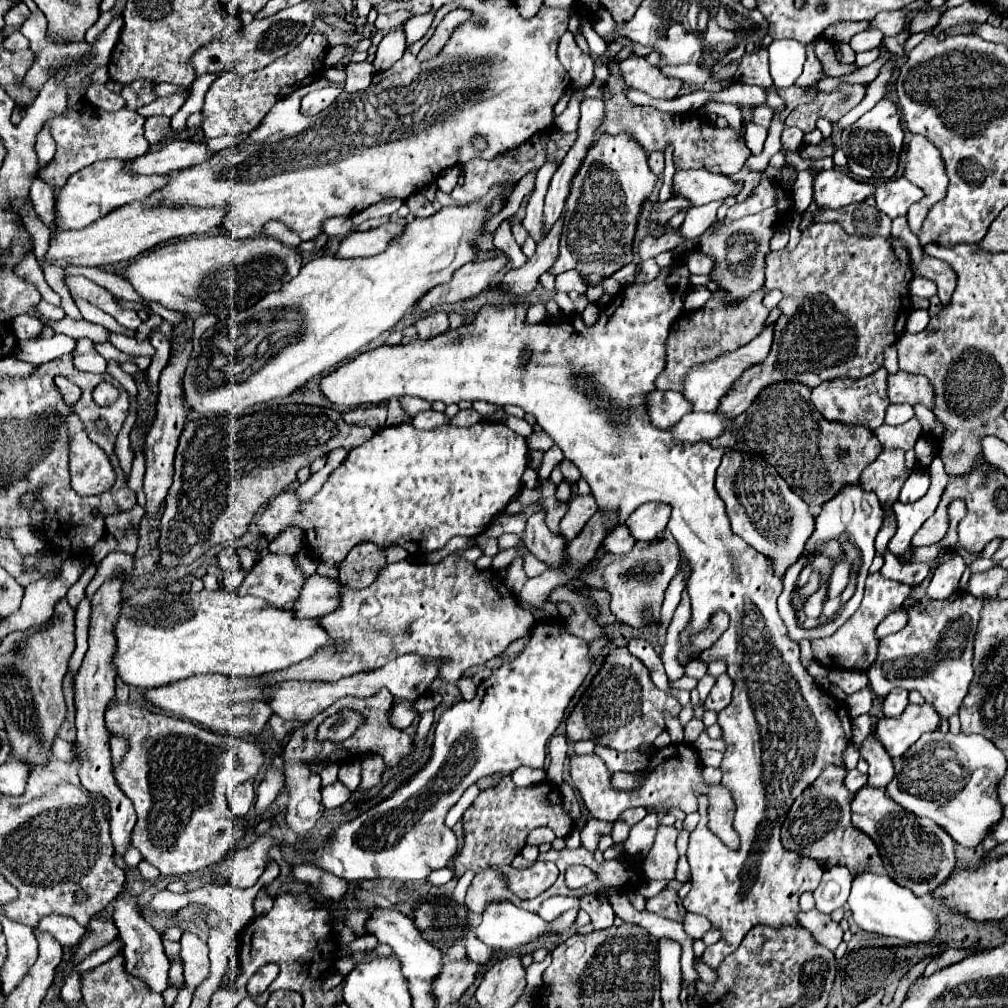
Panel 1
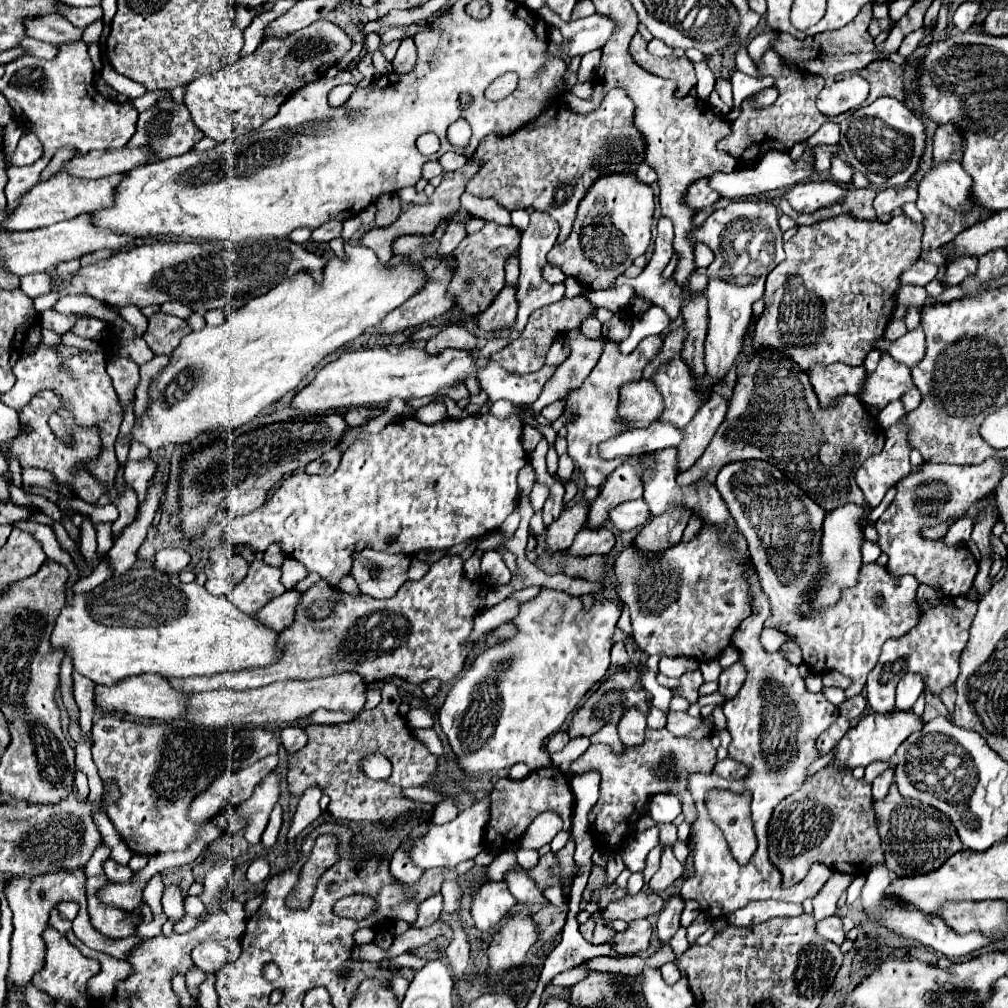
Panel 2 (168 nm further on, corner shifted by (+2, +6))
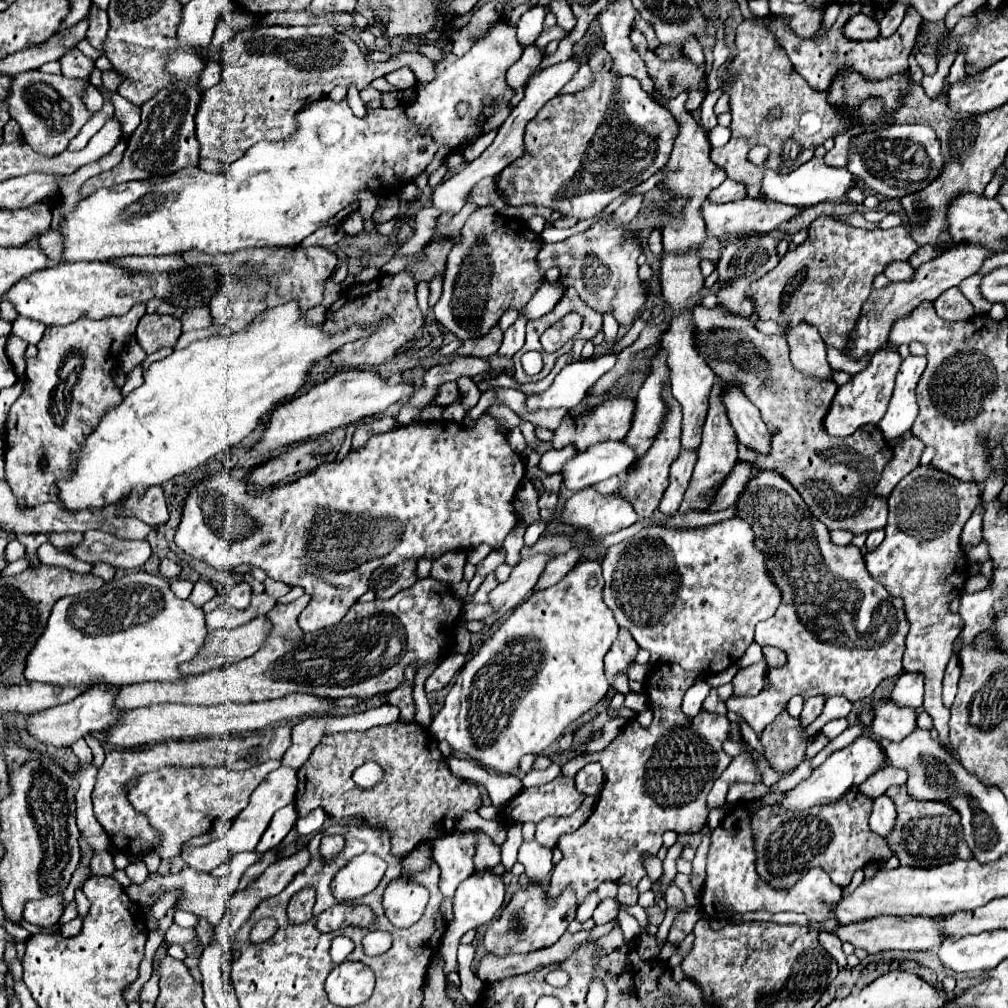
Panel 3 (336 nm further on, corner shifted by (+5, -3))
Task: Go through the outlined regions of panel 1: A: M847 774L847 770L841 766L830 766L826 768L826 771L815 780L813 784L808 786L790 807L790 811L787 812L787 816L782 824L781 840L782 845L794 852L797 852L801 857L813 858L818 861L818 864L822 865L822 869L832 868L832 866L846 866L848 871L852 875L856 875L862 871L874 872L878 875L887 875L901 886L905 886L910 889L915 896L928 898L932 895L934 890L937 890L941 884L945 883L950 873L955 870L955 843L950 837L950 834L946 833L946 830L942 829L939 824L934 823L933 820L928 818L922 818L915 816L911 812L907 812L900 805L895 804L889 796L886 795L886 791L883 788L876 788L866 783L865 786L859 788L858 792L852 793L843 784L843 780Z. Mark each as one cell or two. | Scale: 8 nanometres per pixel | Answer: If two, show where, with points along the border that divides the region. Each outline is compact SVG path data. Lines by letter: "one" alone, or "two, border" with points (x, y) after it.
A: two, border (853, 793), (849, 804), (850, 821), (873, 841), (879, 851), (887, 874)

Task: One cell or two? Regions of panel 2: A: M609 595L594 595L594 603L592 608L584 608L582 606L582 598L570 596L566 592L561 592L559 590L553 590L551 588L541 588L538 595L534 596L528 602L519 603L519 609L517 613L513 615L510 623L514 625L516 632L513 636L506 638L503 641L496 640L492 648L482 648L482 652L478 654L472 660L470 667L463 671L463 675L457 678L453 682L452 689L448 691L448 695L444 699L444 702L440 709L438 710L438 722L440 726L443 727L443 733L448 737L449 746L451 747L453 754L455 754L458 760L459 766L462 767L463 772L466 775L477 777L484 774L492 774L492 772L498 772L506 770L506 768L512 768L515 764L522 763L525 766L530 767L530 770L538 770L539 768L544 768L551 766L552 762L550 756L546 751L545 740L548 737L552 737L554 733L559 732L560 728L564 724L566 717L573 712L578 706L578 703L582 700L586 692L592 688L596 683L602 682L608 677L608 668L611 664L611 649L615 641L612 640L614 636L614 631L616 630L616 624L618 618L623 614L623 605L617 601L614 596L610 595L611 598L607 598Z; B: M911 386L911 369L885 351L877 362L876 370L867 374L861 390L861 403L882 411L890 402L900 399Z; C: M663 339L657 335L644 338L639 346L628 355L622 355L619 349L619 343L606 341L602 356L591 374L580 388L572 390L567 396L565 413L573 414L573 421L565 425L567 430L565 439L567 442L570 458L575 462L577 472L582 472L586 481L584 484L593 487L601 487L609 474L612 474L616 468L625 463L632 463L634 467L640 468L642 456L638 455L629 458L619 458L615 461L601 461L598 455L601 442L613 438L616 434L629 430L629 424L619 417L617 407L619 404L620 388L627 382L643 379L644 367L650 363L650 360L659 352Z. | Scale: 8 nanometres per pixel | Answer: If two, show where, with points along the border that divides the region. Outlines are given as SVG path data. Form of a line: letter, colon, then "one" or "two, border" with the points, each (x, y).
A: one
B: one
C: one

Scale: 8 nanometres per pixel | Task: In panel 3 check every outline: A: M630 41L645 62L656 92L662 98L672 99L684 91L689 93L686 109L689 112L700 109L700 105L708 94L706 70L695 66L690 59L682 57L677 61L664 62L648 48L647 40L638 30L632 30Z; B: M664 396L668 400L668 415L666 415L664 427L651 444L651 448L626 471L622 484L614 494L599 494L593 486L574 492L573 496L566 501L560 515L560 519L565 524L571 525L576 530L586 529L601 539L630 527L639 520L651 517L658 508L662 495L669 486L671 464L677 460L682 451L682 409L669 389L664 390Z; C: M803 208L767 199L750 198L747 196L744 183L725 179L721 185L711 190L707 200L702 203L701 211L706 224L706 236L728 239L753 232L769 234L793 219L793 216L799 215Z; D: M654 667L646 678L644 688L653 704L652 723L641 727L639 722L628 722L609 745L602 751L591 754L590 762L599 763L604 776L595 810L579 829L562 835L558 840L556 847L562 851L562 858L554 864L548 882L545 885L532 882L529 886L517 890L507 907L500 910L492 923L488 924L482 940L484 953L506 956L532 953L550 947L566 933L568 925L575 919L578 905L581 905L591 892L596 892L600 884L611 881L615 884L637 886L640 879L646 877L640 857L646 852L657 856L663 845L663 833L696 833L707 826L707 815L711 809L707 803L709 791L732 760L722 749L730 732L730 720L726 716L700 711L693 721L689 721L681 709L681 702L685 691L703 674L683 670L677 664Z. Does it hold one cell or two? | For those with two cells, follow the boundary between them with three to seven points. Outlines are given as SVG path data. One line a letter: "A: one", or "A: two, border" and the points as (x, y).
A: one
B: two, border (615, 493), (618, 493), (628, 501), (640, 519)
C: two, border (747, 196), (721, 203), (707, 200)
D: two, border (545, 885), (545, 900), (548, 903), (552, 903), (565, 889), (571, 889), (578, 904)

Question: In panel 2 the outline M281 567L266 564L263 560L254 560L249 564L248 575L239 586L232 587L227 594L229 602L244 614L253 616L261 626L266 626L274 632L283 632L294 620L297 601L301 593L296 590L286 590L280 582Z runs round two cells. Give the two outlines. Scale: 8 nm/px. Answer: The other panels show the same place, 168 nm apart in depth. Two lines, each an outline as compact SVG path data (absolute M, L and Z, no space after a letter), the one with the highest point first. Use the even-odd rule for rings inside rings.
M254 560L249 564L248 575L239 586L227 594L229 602L244 614L253 616L272 598L282 595L286 588L280 582L281 567Z
M286 590L282 595L272 598L261 610L256 611L254 619L261 626L266 626L274 632L283 632L294 620L297 601L301 593L296 590Z

